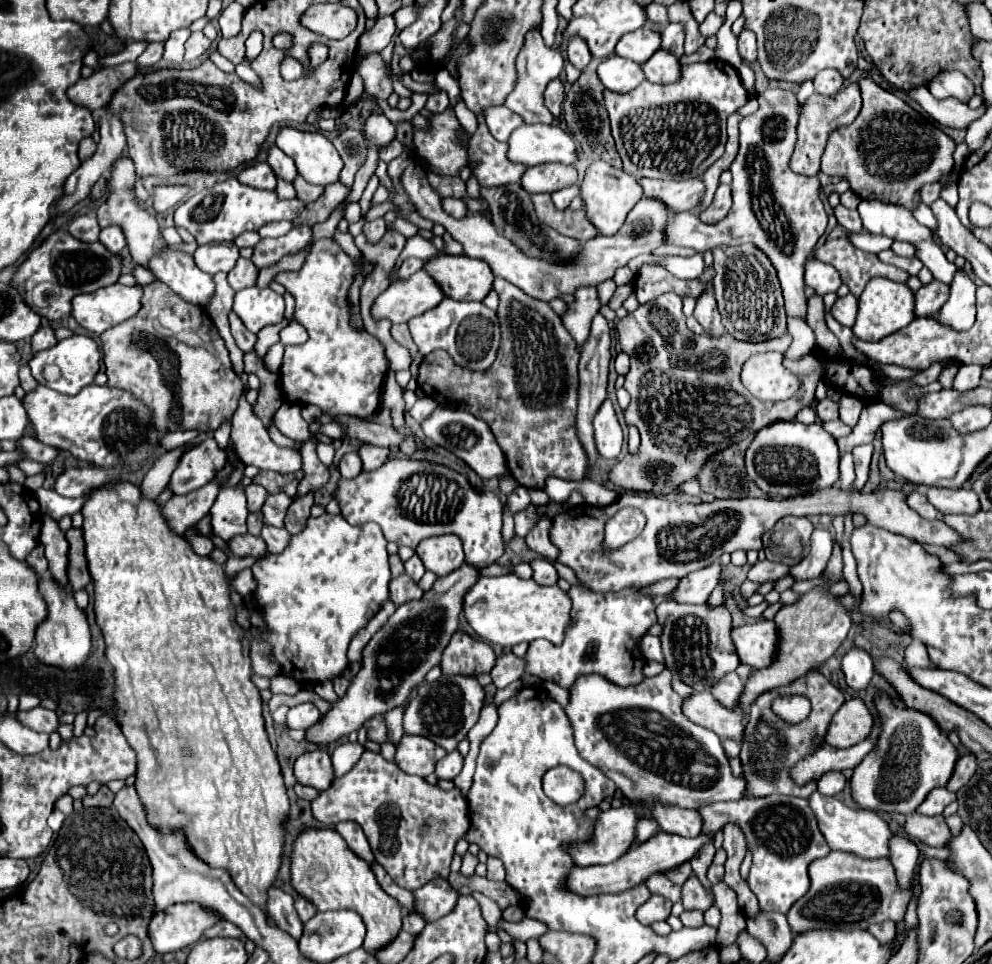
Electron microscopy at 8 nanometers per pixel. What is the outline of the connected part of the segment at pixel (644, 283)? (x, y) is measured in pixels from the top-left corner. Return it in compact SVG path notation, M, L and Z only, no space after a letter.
M644 265L638 273L636 279L636 287L634 293L638 297L640 303L648 303L652 299L656 299L662 293L678 293L678 295L692 295L698 297L704 291L704 283L700 281L682 281L676 279L672 273L668 273L662 267L654 267L654 265Z

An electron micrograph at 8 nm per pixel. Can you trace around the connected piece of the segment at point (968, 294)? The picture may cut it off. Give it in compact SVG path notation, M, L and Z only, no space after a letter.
M958 269L956 277L954 277L954 283L950 285L950 297L942 305L936 319L942 325L952 327L954 331L970 329L974 325L974 319L976 319L974 291L976 291L974 281L962 269Z

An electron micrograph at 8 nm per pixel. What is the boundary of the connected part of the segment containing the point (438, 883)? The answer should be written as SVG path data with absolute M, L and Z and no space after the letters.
M432 879L424 887L414 891L416 911L424 915L426 921L436 921L454 909L460 891L454 889L448 879Z

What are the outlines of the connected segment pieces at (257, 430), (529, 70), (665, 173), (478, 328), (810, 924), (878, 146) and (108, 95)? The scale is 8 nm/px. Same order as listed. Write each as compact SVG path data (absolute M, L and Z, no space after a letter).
M242 397L240 405L232 417L232 441L234 441L234 449L240 461L244 461L246 465L254 465L258 469L268 469L268 471L276 471L276 473L296 473L302 467L302 459L298 451L292 449L282 449L276 447L274 441L270 439L268 431L264 429L262 421L258 421L258 417L252 413L252 405Z
M534 27L526 33L524 37L524 45L516 57L516 69L518 69L518 81L516 87L512 89L512 93L506 99L506 107L512 109L514 113L518 113L524 123L552 123L554 117L552 113L546 109L544 105L544 89L548 85L550 79L556 79L560 75L564 67L564 59L560 55L558 49L546 47L542 35L540 35L540 27Z
M720 59L682 65L680 81L670 85L642 81L642 85L624 95L604 91L604 105L610 115L612 137L624 171L634 177L674 181L700 177L722 157L726 119L746 105L746 101L748 93L740 83L738 71Z
M444 299L434 309L410 319L408 329L410 329L410 335L412 335L412 339L418 345L422 355L428 355L428 353L432 353L436 349L444 349L454 357L454 361L458 365L468 367L472 371L488 369L492 365L494 357L496 357L496 353L492 353L490 357L482 357L490 349L492 341L494 343L498 341L496 313L492 309L488 309L488 307L484 307L482 303L476 303L476 301Z
M846 851L830 855L810 865L810 891L786 913L794 933L808 929L868 929L874 923L900 923L912 901L912 887L900 889L894 865L888 857L862 859Z
M866 85L866 107L860 111L860 121L866 127L838 129L830 135L822 155L822 173L846 179L860 199L878 199L914 211L920 203L922 185L934 183L952 171L956 143L886 89L882 89L880 105L876 91L878 85Z
M122 63L116 67L102 67L96 69L90 77L80 79L76 85L68 89L68 97L78 103L86 105L90 111L106 107L116 93L126 81L138 75L138 67L134 63Z

